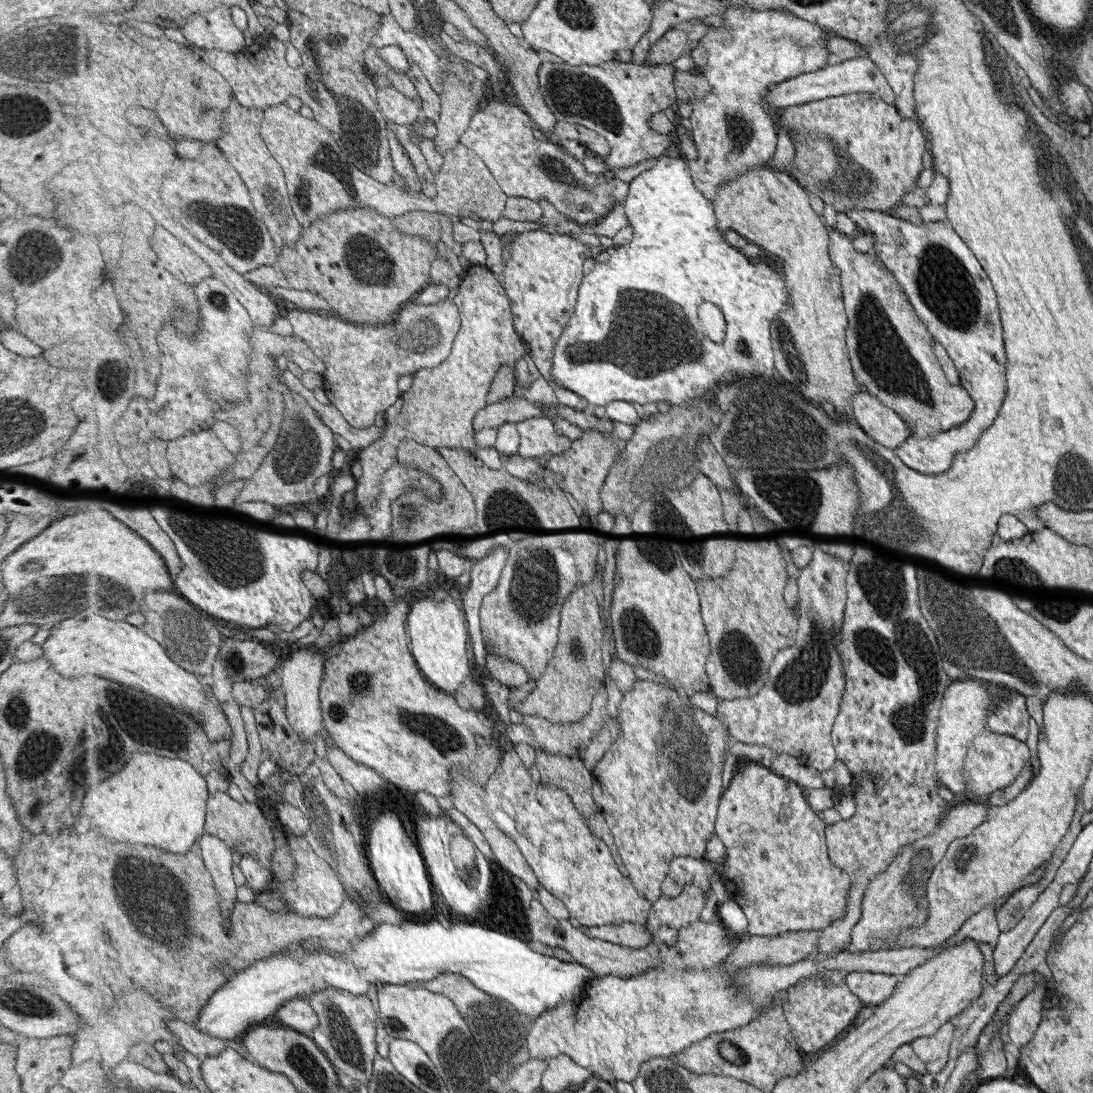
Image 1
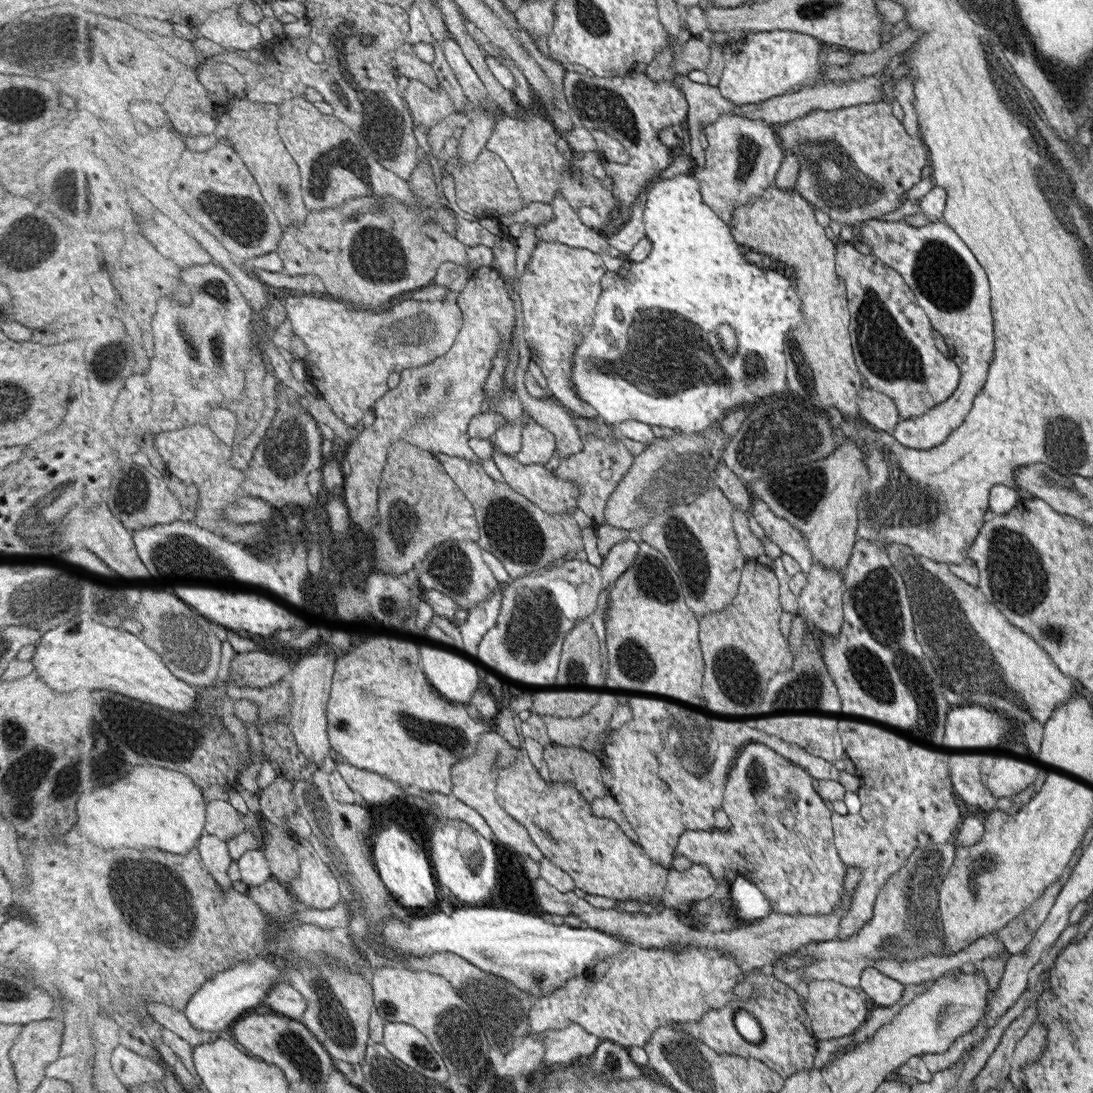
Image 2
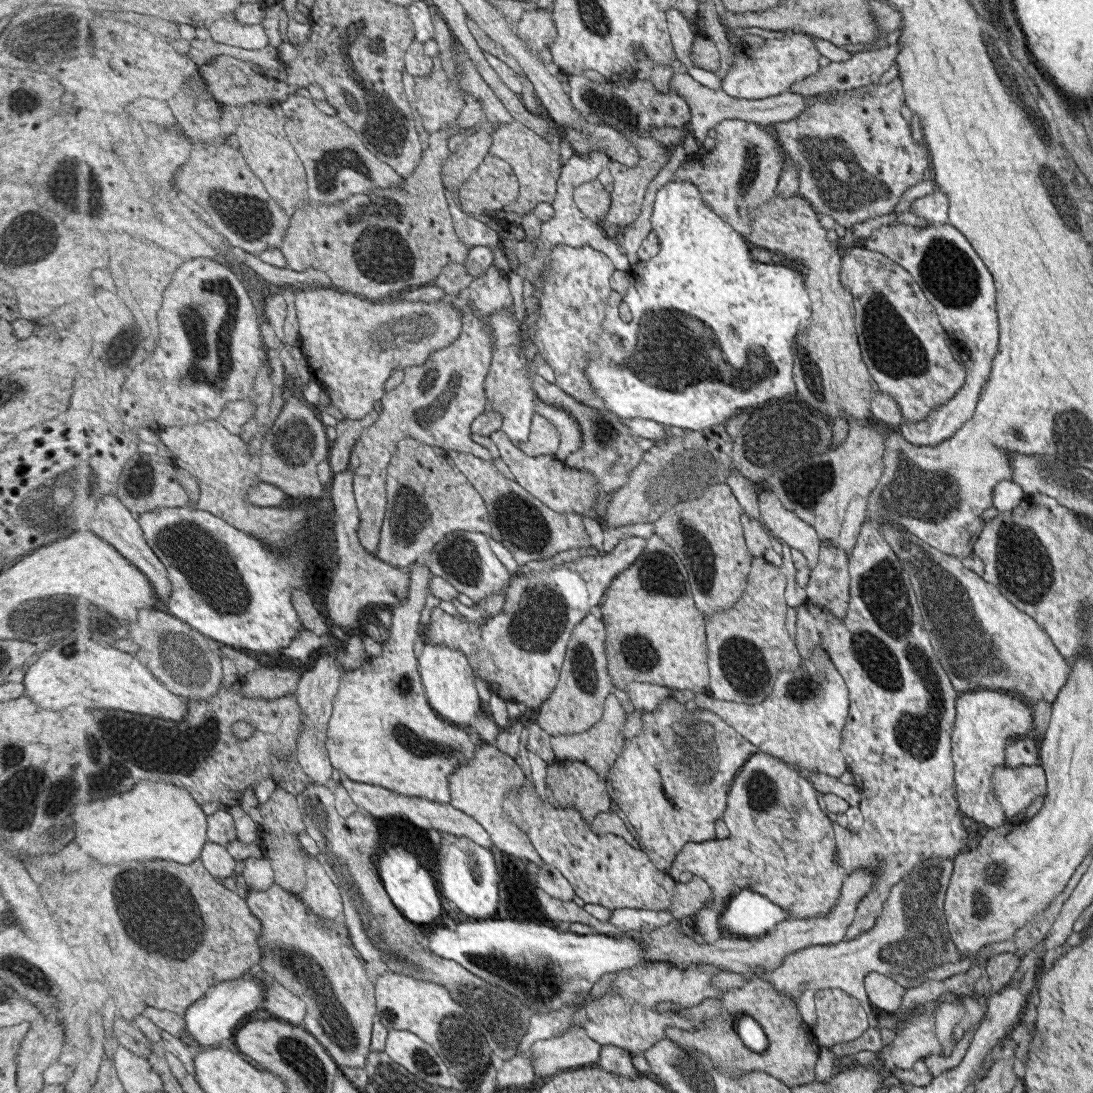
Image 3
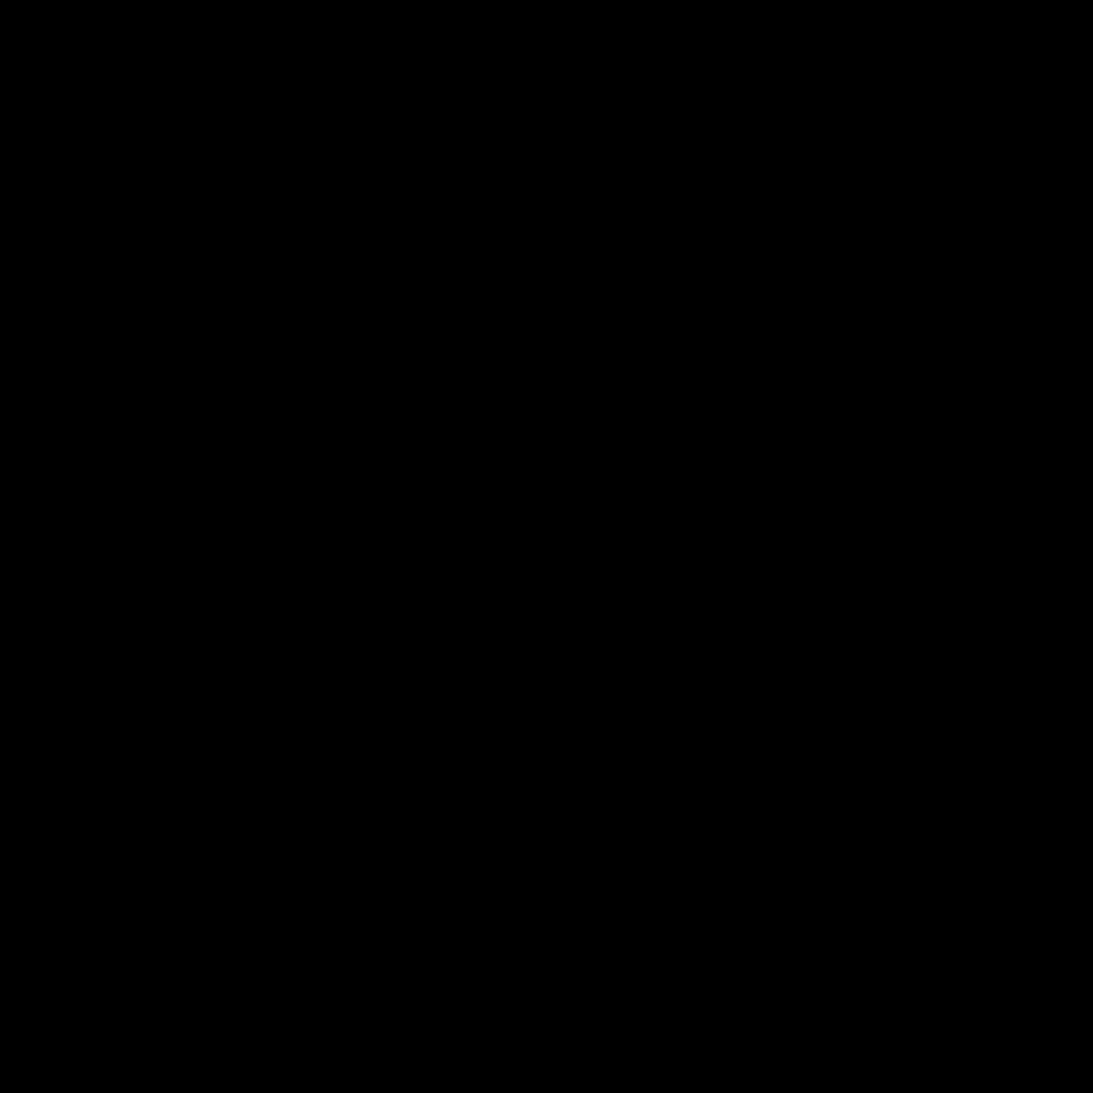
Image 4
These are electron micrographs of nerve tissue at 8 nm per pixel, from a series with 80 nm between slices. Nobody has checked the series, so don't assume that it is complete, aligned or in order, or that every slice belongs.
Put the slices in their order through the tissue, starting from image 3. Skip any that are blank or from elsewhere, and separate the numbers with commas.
3, 2, 1

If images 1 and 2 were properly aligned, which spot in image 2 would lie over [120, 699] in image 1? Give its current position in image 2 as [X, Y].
[115, 709]

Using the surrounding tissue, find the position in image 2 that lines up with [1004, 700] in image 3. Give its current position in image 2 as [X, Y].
[1001, 715]

